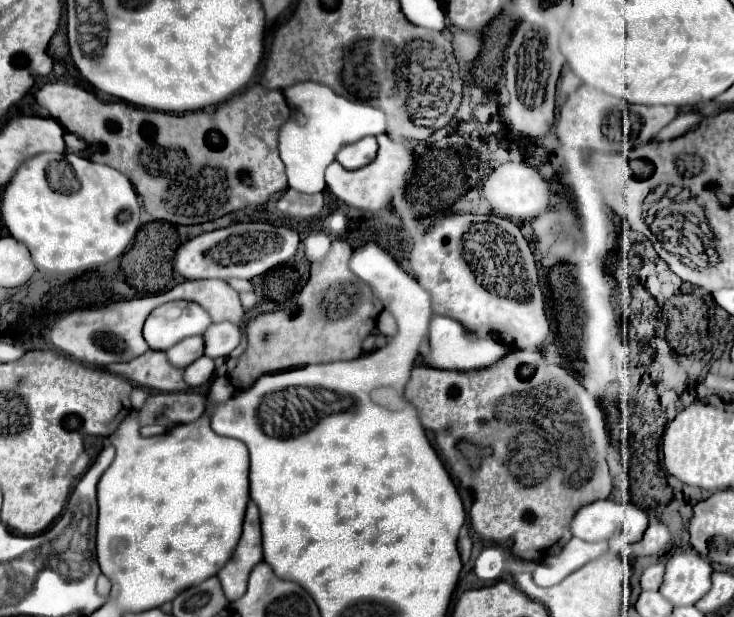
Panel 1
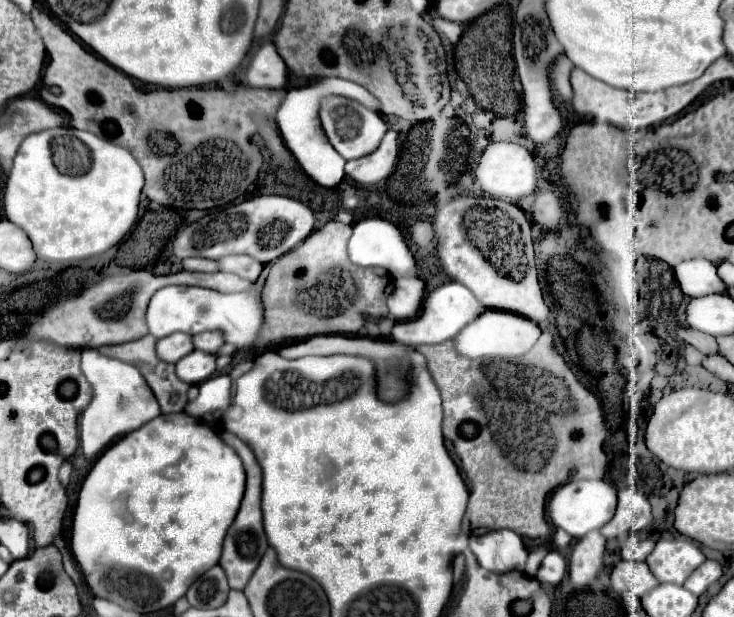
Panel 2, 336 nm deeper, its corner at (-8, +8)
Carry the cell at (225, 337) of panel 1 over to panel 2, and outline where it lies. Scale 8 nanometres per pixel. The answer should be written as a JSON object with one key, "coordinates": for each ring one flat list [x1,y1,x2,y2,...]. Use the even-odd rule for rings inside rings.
{"coordinates":[[204,332,202,336,194,336,194,346,202,352,216,354,224,346,222,332]]}

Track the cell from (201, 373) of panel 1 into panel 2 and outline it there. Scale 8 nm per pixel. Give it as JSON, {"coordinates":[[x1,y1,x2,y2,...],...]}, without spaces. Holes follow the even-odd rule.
{"coordinates":[[194,350,176,362,176,374,186,384,202,384,216,372,216,356]]}

